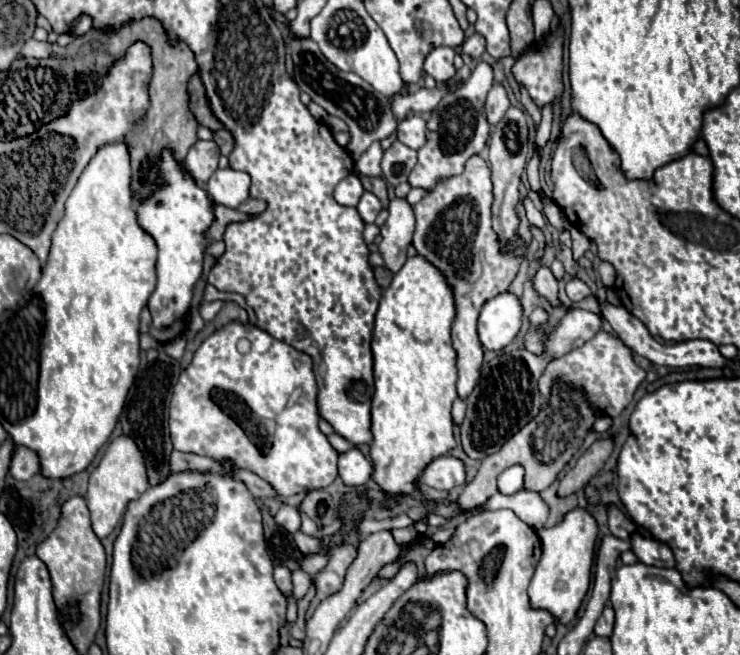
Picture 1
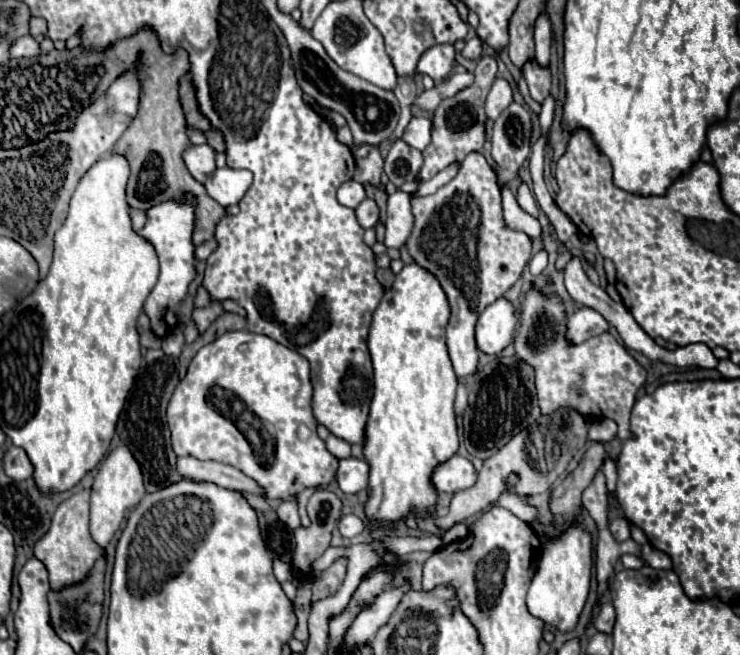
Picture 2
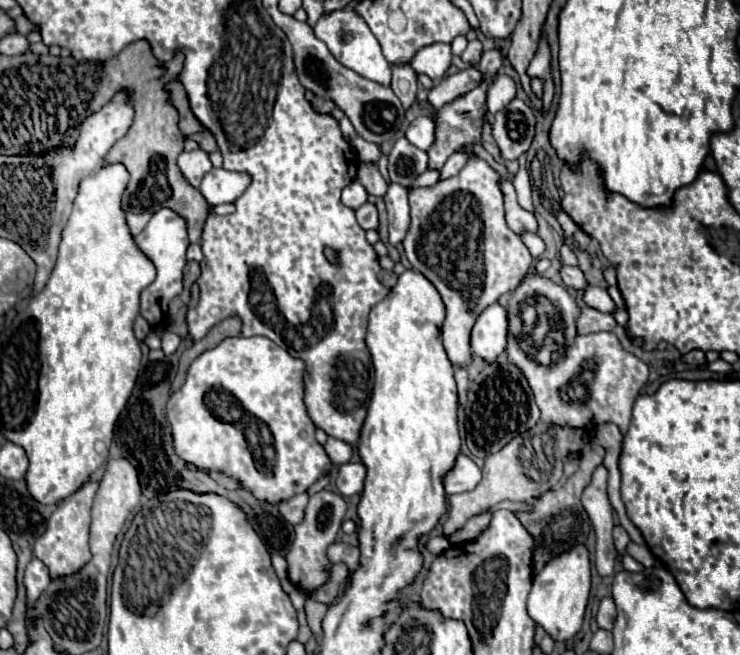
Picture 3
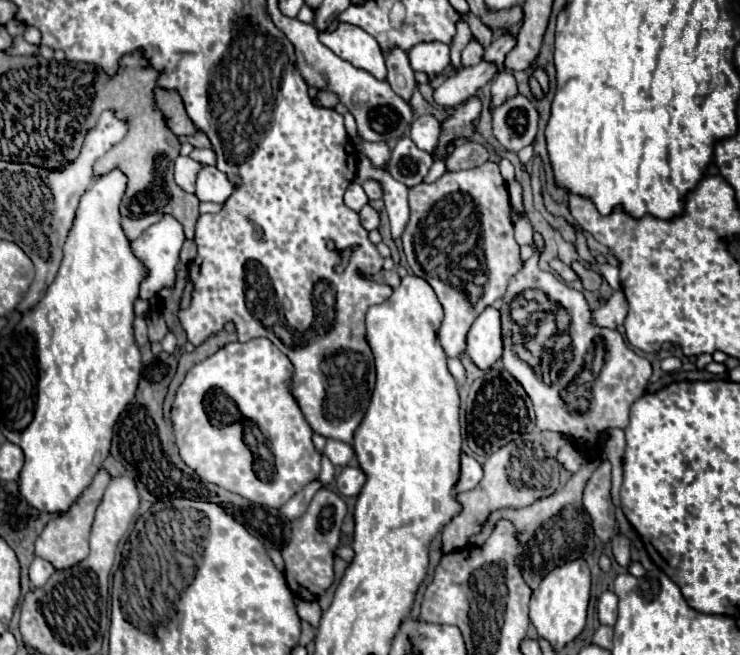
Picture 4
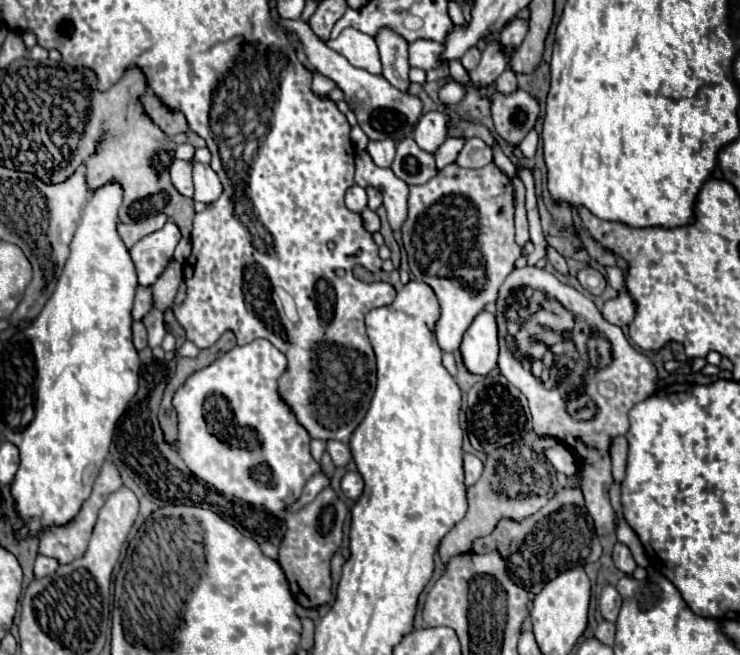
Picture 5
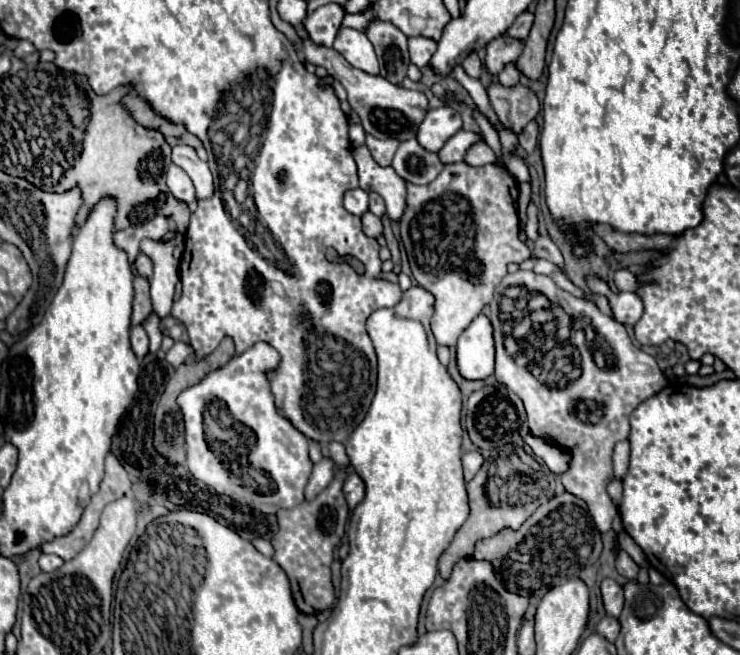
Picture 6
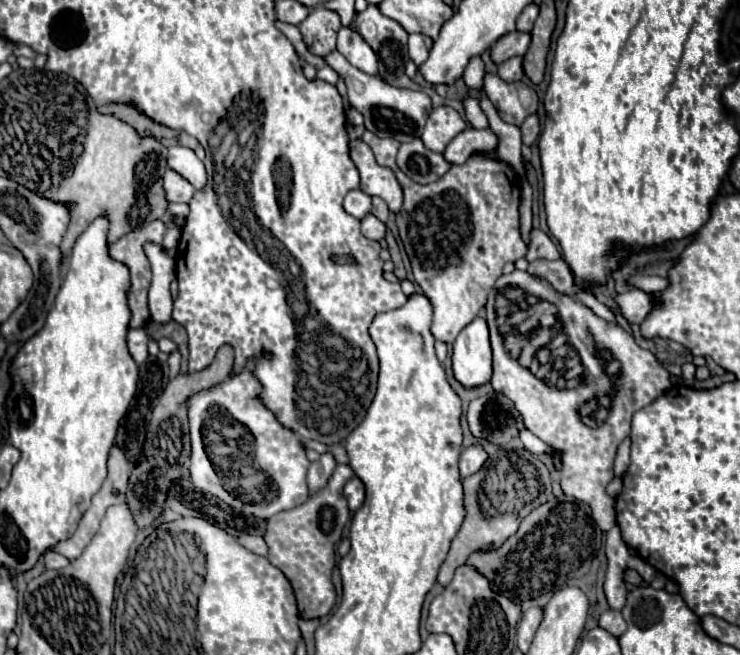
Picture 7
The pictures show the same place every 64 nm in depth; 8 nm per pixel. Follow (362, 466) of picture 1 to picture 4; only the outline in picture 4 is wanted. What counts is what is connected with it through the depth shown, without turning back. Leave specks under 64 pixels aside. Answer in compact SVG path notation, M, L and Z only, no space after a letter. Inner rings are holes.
M344 468L342 474L336 480L338 492L342 496L358 496L364 482L366 482L366 476L364 476L364 472L360 468Z

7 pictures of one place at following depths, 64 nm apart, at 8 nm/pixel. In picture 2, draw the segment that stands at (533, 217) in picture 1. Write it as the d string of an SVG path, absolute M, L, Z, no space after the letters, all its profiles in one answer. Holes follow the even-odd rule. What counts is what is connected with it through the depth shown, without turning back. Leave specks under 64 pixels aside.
M520 182L520 186L518 186L518 204L522 210L526 210L528 214L538 218L538 208L536 208L538 204L534 200L534 194L530 192L530 188L524 182Z

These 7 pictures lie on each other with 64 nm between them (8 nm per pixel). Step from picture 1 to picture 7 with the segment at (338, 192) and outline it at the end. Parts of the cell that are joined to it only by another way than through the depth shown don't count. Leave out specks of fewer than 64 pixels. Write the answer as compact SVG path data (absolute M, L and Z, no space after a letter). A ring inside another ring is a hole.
M350 190L350 192L346 194L346 198L344 198L344 210L346 210L350 216L362 220L362 218L368 216L370 210L372 210L372 198L370 198L368 194L364 194L362 190Z

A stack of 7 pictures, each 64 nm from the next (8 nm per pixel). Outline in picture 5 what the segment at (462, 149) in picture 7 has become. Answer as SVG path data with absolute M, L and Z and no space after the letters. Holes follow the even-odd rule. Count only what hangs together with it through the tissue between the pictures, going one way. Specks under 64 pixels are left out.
M448 138L448 140L436 150L434 156L436 156L436 166L438 166L438 170L442 170L444 166L456 162L456 158L458 158L464 142L466 142L464 138Z

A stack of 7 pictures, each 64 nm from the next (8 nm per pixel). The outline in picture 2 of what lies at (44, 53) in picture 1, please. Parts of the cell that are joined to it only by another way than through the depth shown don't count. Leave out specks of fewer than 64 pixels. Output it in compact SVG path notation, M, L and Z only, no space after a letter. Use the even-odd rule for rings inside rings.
M22 36L16 42L10 44L10 58L22 58L22 56L38 56L40 48L38 42L32 36Z

